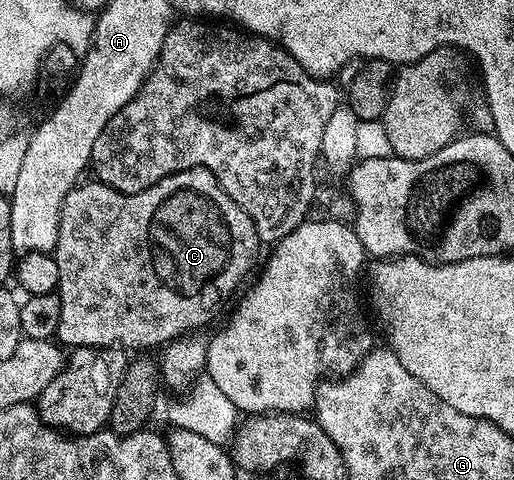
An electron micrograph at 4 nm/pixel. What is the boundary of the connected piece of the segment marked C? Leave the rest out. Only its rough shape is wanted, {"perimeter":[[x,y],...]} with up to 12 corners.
{"perimeter":[[206,169],[61,208],[56,340],[163,347],[249,273]]}

